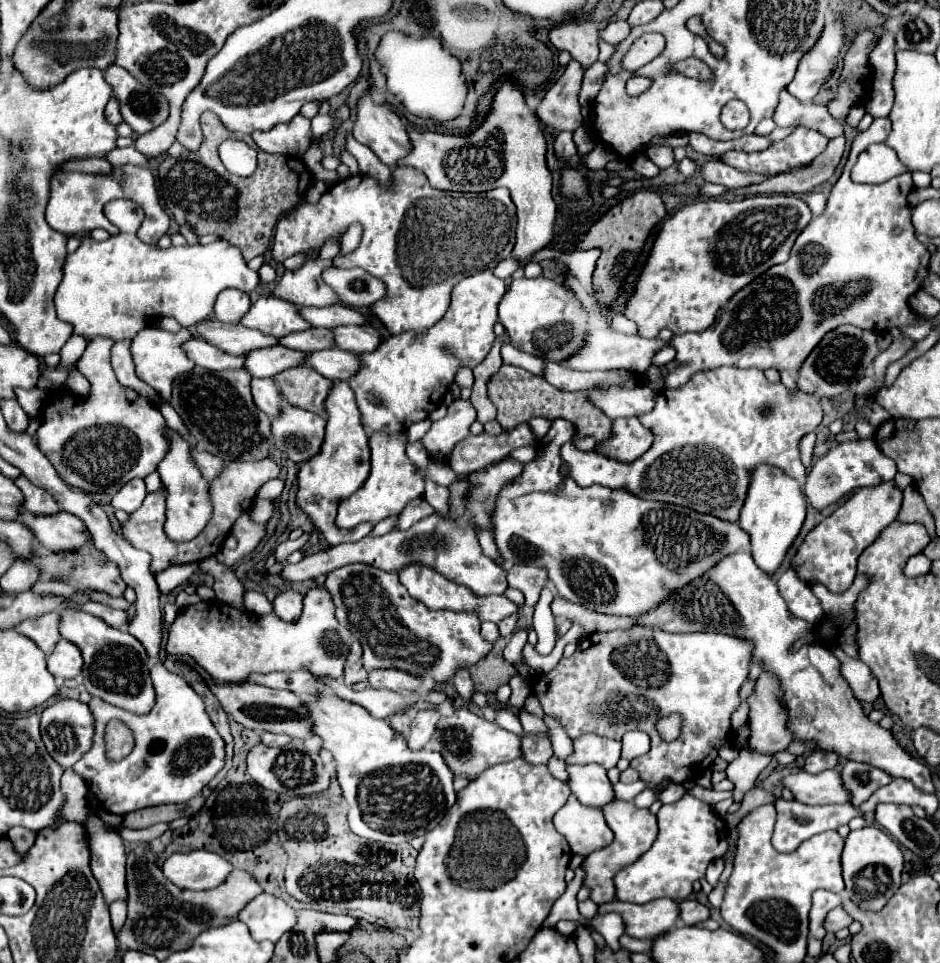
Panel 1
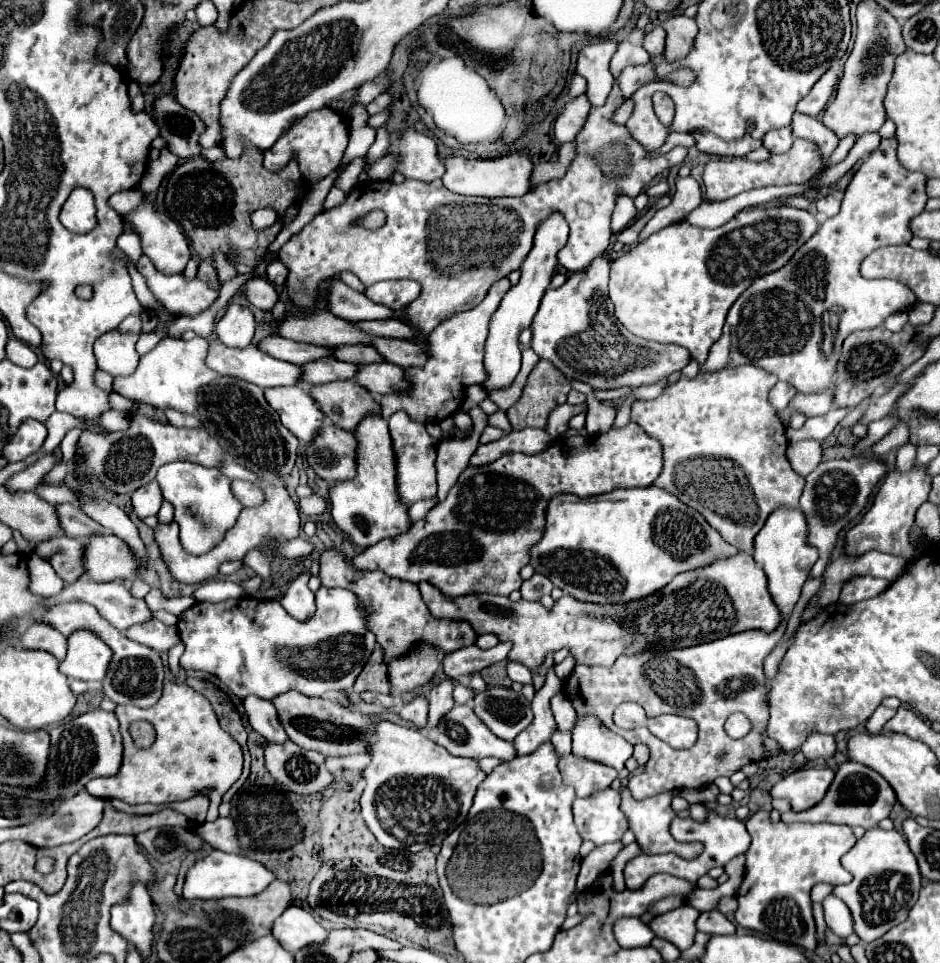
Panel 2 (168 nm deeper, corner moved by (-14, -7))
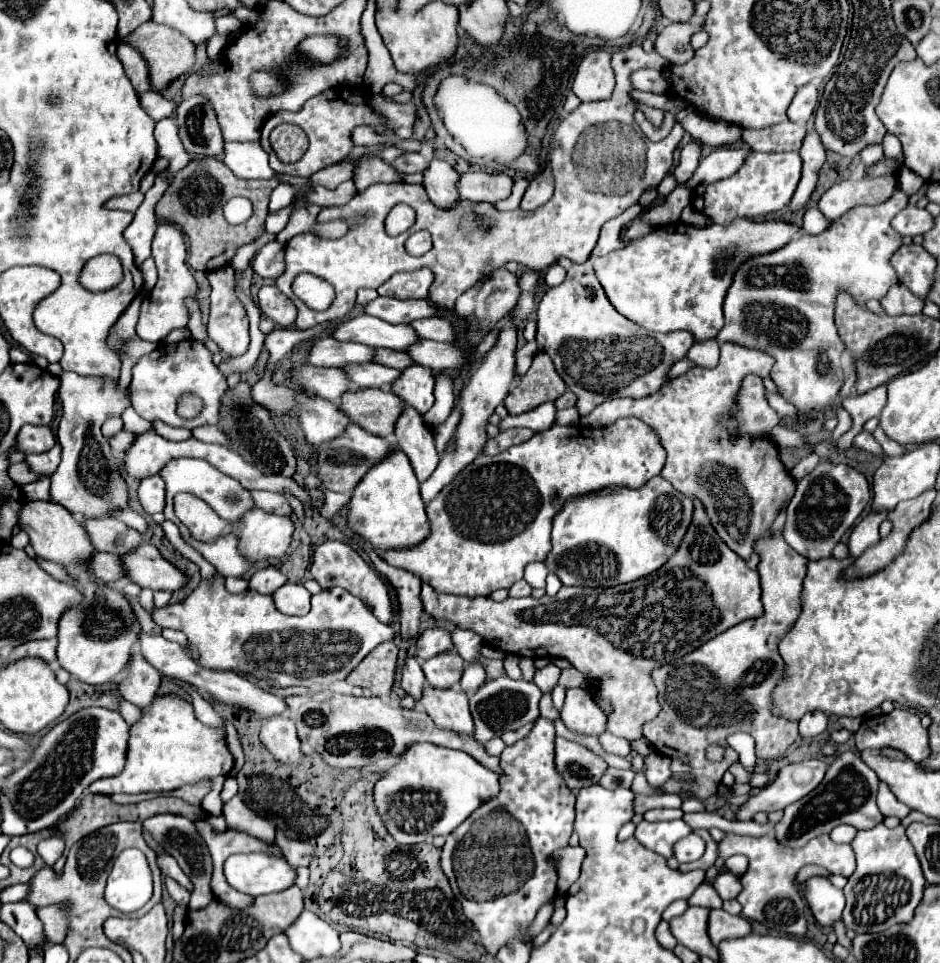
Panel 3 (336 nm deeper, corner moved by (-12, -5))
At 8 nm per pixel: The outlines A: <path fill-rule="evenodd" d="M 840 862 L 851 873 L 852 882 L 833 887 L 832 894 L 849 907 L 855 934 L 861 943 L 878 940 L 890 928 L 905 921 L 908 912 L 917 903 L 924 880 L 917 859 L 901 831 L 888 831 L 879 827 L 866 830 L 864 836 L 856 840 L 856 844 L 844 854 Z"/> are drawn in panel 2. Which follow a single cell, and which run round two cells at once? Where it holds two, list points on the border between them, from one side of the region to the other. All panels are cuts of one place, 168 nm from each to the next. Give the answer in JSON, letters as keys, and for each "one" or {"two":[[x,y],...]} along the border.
{"A":"one"}

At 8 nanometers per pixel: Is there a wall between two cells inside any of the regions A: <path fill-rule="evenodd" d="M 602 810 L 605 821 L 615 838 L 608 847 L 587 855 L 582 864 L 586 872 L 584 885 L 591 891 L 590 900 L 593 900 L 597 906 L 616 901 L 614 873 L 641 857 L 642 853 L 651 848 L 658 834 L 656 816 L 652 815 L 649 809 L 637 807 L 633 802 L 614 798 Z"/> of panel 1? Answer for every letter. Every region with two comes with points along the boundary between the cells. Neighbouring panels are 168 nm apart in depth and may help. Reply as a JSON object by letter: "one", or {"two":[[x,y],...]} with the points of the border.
{"A":"one"}

